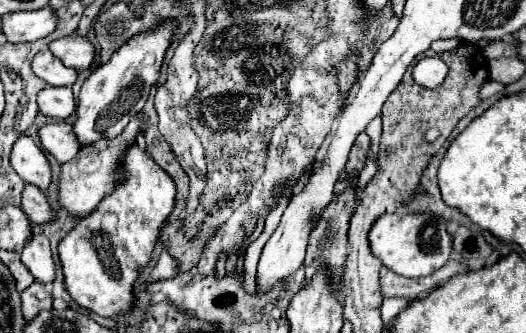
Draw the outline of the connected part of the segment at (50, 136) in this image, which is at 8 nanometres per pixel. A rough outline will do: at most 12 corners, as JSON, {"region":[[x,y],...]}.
{"region":[[71,122],[39,130],[43,150],[61,164],[81,148]]}

